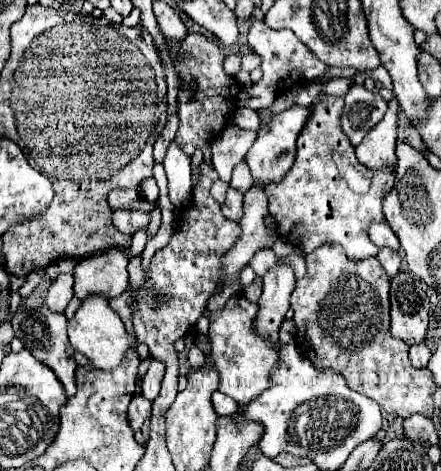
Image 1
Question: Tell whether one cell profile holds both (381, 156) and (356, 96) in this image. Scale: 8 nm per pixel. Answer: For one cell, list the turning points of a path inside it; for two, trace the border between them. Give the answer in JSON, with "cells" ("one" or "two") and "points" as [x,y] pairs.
{"cells":"two","points":[[355,147],[358,147],[360,142],[366,137],[366,134],[382,121],[388,109],[388,103]]}

